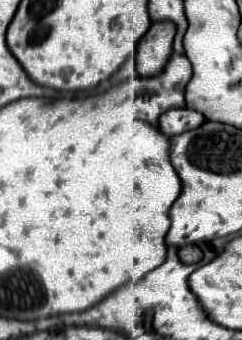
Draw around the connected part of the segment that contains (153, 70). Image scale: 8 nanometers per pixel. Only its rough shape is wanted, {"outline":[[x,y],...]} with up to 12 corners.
{"outline":[[155,21],[133,51],[137,75],[153,77],[173,53],[173,21]]}

